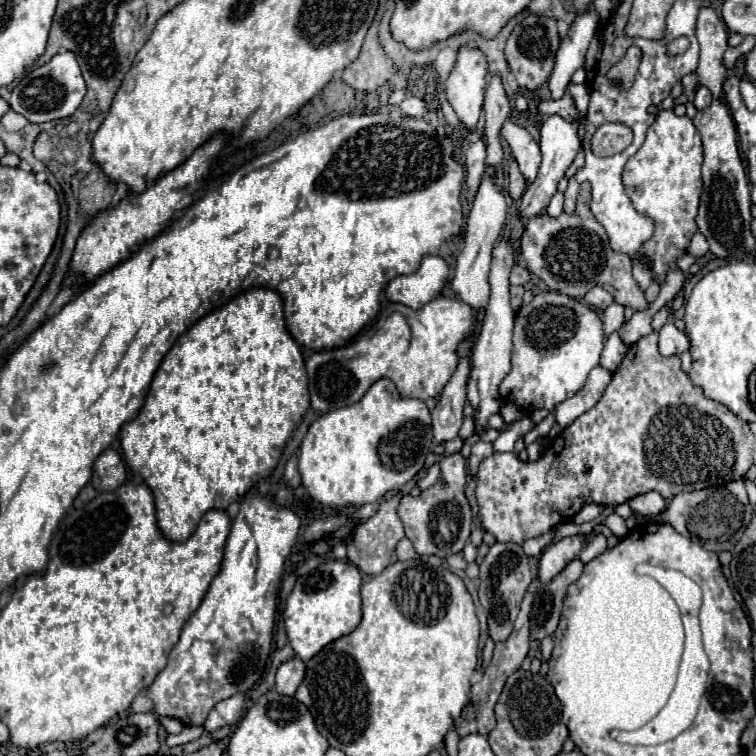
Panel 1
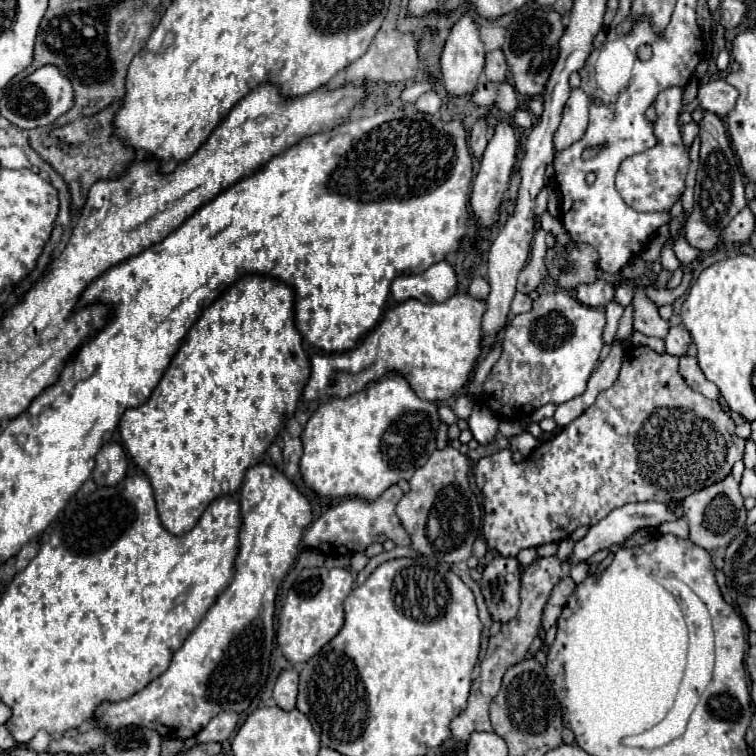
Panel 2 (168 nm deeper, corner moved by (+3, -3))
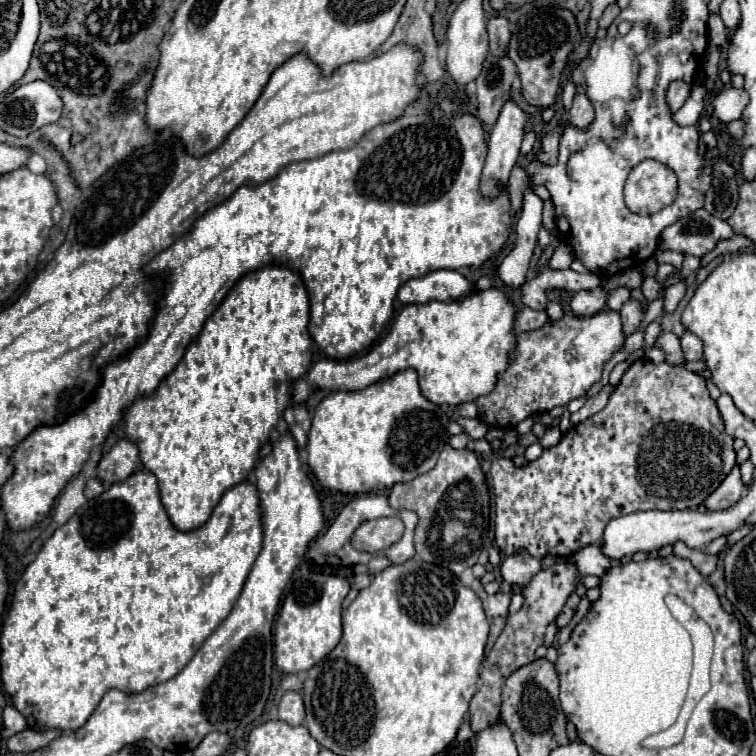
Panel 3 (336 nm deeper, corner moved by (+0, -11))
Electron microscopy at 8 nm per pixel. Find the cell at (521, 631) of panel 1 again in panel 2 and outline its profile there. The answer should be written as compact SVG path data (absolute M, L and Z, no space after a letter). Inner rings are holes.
M543 557L543 559L533 561L529 567L525 567L523 577L521 577L521 607L519 607L519 613L517 613L515 619L505 623L495 637L489 639L487 655L479 663L479 675L473 681L467 707L465 707L465 711L459 717L455 717L451 721L451 739L457 739L459 743L467 743L471 733L475 733L475 731L491 731L493 729L491 723L489 723L489 703L497 695L505 671L509 667L513 667L515 663L525 659L533 639L539 633L543 607L545 607L545 603L547 603L547 599L551 595L551 589L561 579L561 571L563 571L561 569L561 561L557 557Z

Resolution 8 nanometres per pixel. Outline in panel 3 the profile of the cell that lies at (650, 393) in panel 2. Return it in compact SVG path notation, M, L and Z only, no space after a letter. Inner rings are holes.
M638 359L624 373L608 405L584 423L568 429L560 443L544 449L536 461L524 467L514 467L508 457L492 461L490 477L496 497L496 545L504 555L512 555L516 549L524 547L536 559L546 555L570 557L586 545L600 547L608 519L650 509L698 509L706 497L718 489L734 465L736 453L732 449L732 437L724 431L720 411L706 389L706 381L666 361L654 365L648 359Z

